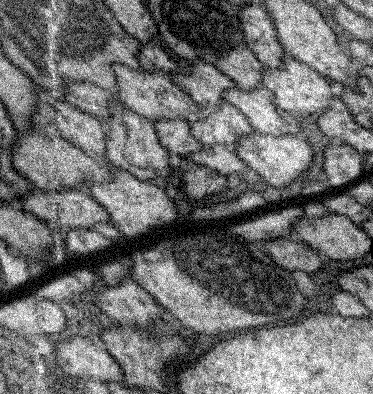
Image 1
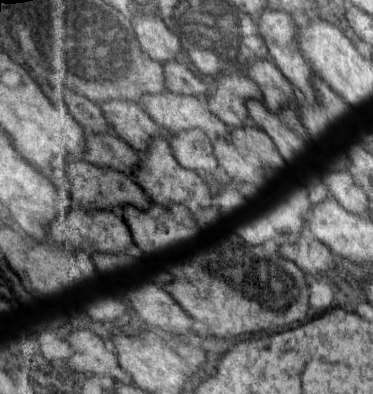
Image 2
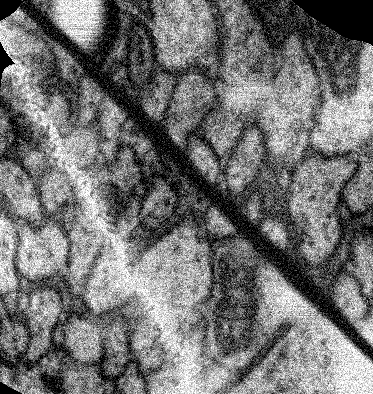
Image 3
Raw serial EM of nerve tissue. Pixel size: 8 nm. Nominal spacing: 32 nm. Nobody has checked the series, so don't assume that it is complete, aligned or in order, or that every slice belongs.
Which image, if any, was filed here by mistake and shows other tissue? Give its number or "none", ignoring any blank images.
none

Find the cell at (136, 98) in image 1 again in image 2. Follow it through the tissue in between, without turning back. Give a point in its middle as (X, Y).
(177, 114)

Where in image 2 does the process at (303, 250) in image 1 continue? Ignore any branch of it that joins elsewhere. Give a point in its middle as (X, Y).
(313, 258)

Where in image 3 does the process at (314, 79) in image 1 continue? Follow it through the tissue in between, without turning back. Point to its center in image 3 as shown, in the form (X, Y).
(41, 254)

